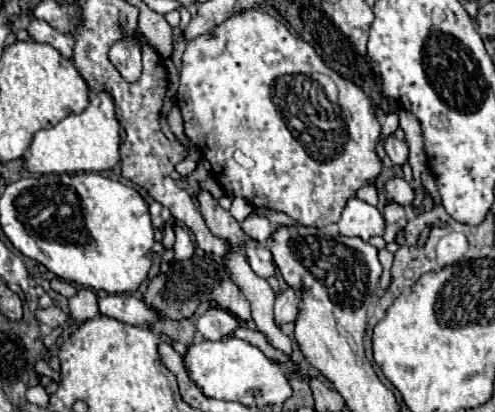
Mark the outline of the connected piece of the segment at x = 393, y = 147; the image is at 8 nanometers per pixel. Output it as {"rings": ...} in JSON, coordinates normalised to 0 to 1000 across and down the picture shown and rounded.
{"rings":[[[786,328],[778,342],[774,342],[774,357],[782,367],[782,376],[790,381],[794,396],[802,400],[814,400],[822,391],[822,376],[826,376],[826,357],[818,342],[802,337],[798,328]]]}

